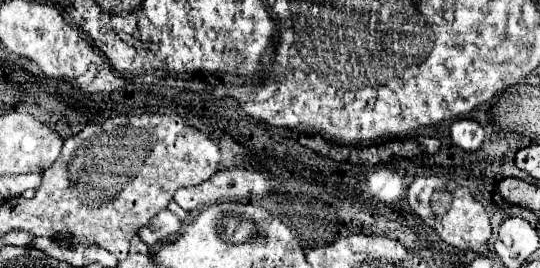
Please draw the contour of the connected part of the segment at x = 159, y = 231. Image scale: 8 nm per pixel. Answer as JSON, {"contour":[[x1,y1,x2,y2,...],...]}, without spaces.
{"contour":[[160,211,156,217,152,217,148,221,148,225,144,225,140,231,138,231,138,237,144,239,144,243,148,247,156,245,158,241,166,241,166,237,174,235,178,229,182,227,182,221,170,213,170,211]]}

